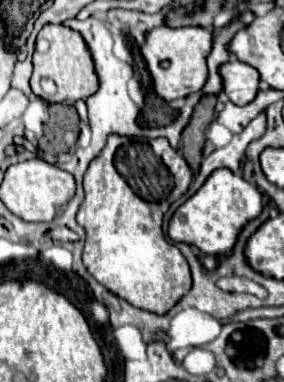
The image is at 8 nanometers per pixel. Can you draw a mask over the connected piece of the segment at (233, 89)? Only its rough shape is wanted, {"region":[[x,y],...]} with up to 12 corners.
{"region":[[240,60],[218,68],[222,90],[236,106],[254,100],[258,72]]}

